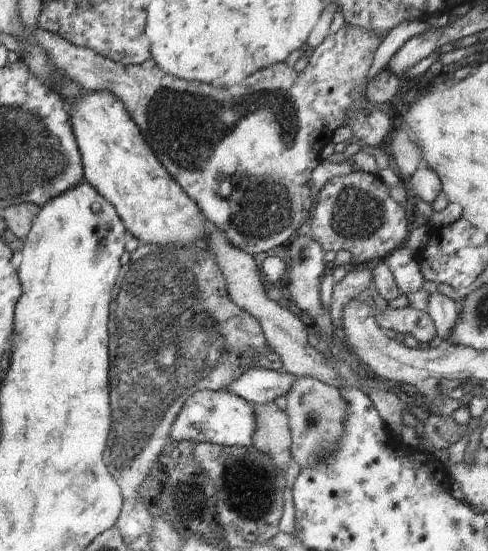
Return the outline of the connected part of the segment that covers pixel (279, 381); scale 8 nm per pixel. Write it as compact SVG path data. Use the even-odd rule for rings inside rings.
M249 369L232 382L227 391L250 404L272 404L278 397L286 397L298 379L285 371Z

